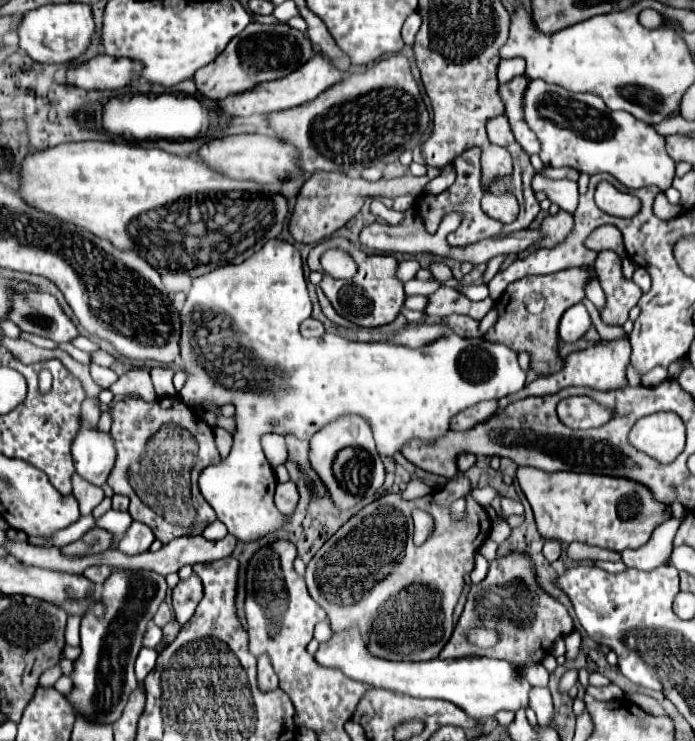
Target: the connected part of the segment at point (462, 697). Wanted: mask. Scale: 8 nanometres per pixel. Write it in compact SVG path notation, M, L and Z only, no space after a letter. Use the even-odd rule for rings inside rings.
M349 628L349 630L341 630L337 634L331 636L331 640L321 642L317 652L315 652L315 660L325 666L325 668L339 668L345 676L365 682L373 688L383 688L383 690L391 690L391 692L399 692L399 694L407 694L413 698L437 698L437 700L447 700L455 706L459 706L463 712L467 712L469 716L473 716L475 720L485 720L489 716L495 716L499 710L519 710L519 708L527 708L529 706L529 682L511 668L509 662L505 660L493 660L493 658L481 658L481 656L467 656L467 658L451 658L451 660L427 660L427 662L391 662L391 660L383 660L379 656L373 656L367 648L365 642L361 640L361 634L357 632L357 628Z

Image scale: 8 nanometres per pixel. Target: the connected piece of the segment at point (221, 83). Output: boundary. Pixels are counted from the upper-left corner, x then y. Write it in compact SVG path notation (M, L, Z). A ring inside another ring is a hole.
M249 24L241 36L235 36L227 48L213 60L213 64L207 64L205 68L197 70L193 80L197 84L197 92L203 94L209 100L225 98L227 94L237 94L243 90L249 90L265 80L277 80L293 70L297 70L301 64L305 64L309 58L313 58L313 44L305 38L303 32L287 26L287 24Z

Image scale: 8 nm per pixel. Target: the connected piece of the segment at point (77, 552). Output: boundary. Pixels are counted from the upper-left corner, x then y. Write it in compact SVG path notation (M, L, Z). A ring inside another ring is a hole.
M95 526L81 540L63 546L63 552L69 556L87 556L87 554L105 552L109 548L113 548L113 534Z

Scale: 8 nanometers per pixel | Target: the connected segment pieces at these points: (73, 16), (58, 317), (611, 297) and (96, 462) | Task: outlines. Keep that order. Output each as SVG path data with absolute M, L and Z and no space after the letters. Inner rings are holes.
M79 2L45 4L37 10L23 14L21 24L17 28L19 48L37 62L69 64L87 50L93 30L95 30L95 22L91 16L91 8L87 4L79 4Z
M31 292L27 296L13 296L13 310L9 314L23 332L39 334L55 342L71 342L79 336L77 326L61 310L55 296L47 292Z
M599 252L595 260L595 272L605 292L605 306L599 312L601 320L609 326L623 326L629 310L637 304L643 292L633 280L623 276L621 258L617 258L615 252Z
M81 420L79 434L73 442L73 460L77 466L77 474L81 474L83 480L95 486L103 486L115 464L111 436L99 432L97 428L89 428Z

